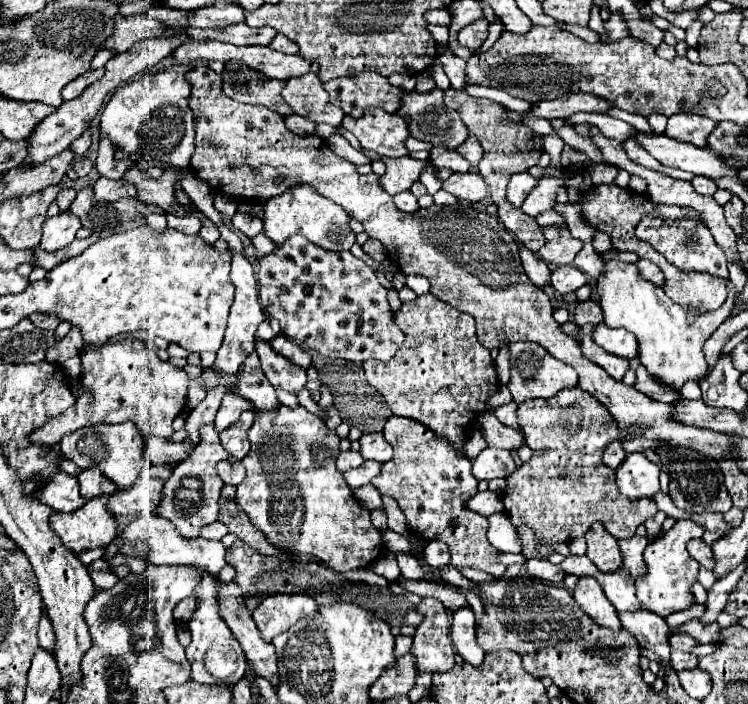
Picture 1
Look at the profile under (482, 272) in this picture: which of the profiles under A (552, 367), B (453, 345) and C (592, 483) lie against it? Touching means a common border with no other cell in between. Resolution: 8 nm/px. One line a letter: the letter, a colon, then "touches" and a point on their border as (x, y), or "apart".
A: touches (551, 356)
B: touches (463, 312)
C: touches (603, 406)

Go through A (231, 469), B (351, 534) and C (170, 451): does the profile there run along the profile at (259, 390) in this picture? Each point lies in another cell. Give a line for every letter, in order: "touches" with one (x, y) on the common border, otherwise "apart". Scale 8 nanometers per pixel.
A: apart
B: touches (268, 413)
C: apart

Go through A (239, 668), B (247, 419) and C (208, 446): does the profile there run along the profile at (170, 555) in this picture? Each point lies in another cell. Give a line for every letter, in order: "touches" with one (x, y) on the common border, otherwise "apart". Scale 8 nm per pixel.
A: touches (209, 573)
B: apart
C: touches (176, 526)

